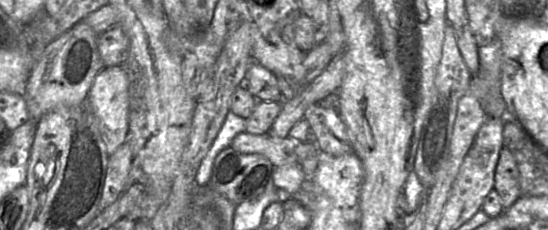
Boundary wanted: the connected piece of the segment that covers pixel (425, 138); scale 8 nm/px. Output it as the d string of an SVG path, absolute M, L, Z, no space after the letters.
M447 24L444 32L442 56L434 79L434 95L428 114L421 123L414 165L414 172L417 174L420 182L430 187L430 189L436 174L442 169L449 157L457 105L459 100L467 93L471 77L472 75L458 48L454 30Z

